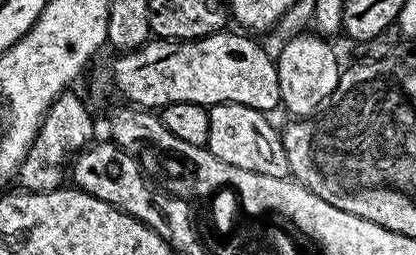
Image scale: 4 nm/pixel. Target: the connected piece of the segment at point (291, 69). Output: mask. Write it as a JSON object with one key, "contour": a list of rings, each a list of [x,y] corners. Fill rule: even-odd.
{"contour":[[[304,33],[296,36],[293,40],[287,41],[282,55],[275,62],[277,72],[279,73],[279,89],[281,90],[281,102],[284,110],[290,111],[293,117],[308,117],[317,114],[322,107],[328,103],[335,85],[339,81],[343,67],[337,64],[337,55],[333,52],[333,47],[328,38],[322,37],[316,33]]]}

